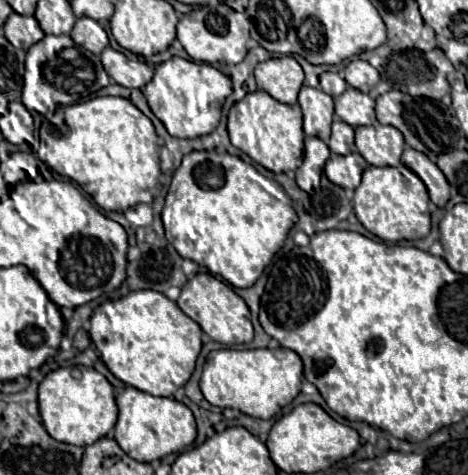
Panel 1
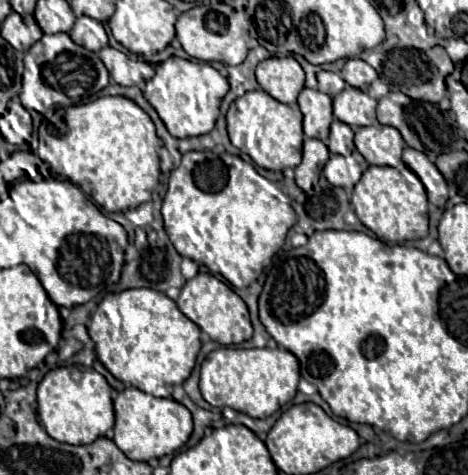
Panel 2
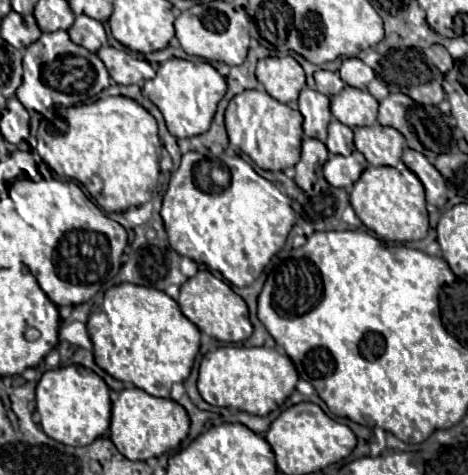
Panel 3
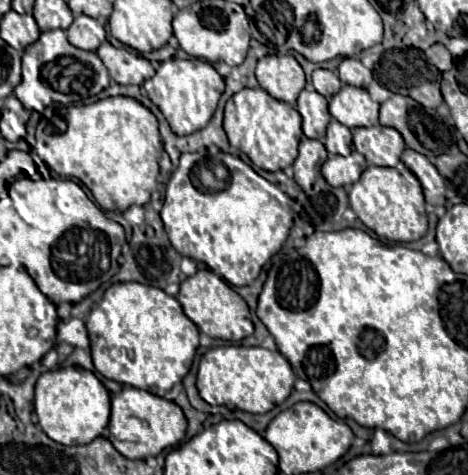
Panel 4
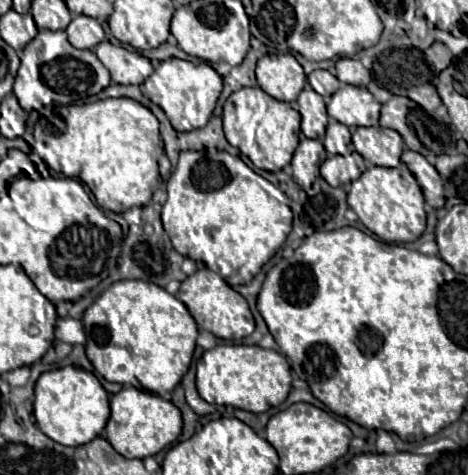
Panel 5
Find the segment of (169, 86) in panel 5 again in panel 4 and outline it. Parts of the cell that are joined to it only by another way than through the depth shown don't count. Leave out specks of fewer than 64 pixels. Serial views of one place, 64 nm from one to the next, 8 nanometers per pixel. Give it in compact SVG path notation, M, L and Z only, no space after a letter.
M173 57L162 62L156 74L144 82L144 90L148 92L150 100L160 108L160 112L166 116L172 132L184 136L208 124L224 92L224 78L204 60L178 60Z

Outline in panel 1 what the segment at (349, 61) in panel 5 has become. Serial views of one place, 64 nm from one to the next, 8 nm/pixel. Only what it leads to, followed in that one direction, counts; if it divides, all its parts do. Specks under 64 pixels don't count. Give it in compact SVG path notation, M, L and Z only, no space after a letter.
M360 58L348 62L348 66L344 68L342 76L350 86L358 88L360 92L370 92L376 86L376 82L380 80L378 70L372 68L366 60L360 60Z

